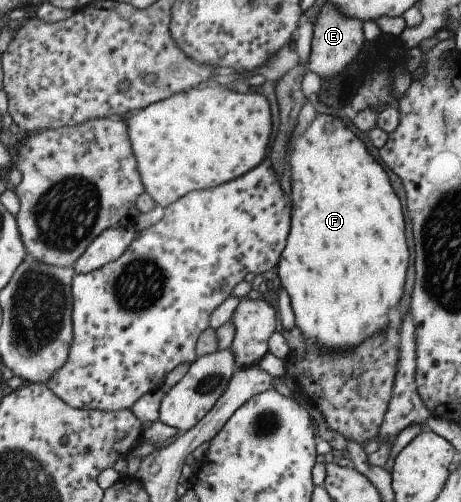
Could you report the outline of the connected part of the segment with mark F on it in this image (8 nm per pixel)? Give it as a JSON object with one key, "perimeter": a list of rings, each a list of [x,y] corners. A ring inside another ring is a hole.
{"perimeter":[[[317,114],[301,134],[291,136],[289,150],[287,150],[287,164],[289,164],[289,184],[291,184],[289,198],[293,202],[293,208],[291,208],[291,226],[289,226],[283,252],[276,265],[280,286],[289,296],[291,310],[295,317],[295,327],[302,333],[307,346],[313,346],[319,352],[331,352],[331,354],[353,352],[355,348],[359,348],[359,342],[369,340],[367,336],[375,334],[377,330],[383,332],[383,328],[387,326],[387,310],[395,306],[401,298],[401,286],[403,286],[403,276],[405,276],[405,266],[407,266],[407,256],[409,256],[407,246],[405,246],[405,236],[403,236],[405,224],[401,216],[402,205],[393,192],[385,170],[373,160],[359,138],[335,116]]]}

